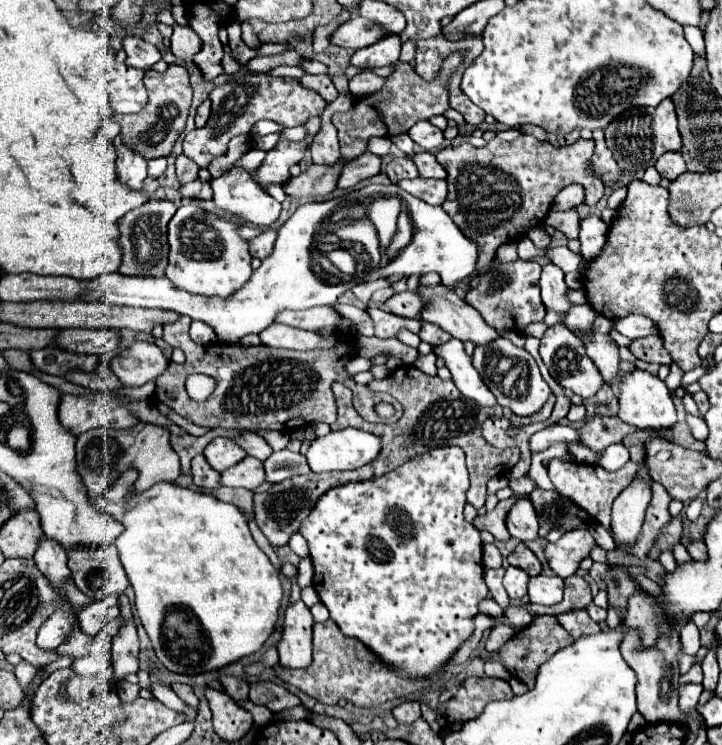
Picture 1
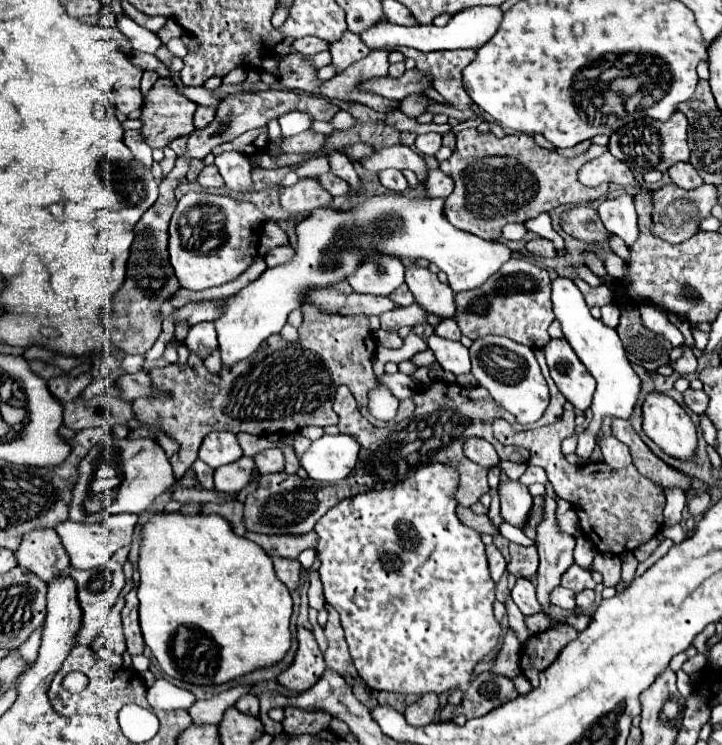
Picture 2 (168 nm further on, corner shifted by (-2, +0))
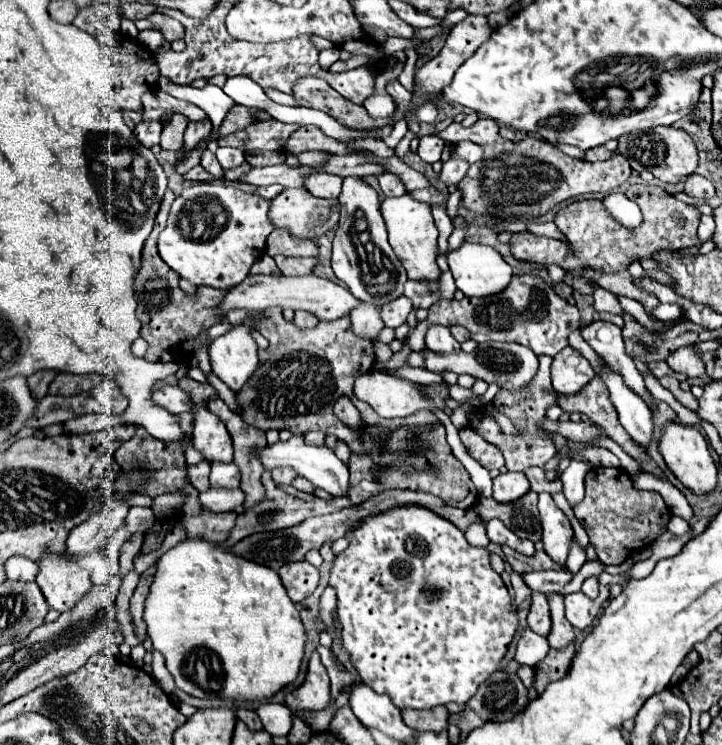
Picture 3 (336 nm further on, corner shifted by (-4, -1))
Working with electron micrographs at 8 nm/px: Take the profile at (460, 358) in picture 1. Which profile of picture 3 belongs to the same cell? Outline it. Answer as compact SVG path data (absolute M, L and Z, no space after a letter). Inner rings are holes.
M430 327L426 333L426 347L438 355L460 351L460 343L450 335L450 329L446 327Z

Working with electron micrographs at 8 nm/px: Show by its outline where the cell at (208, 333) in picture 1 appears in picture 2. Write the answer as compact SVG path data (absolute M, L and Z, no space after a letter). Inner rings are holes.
M200 322L200 324L192 326L184 342L186 342L186 348L190 352L194 352L198 358L202 358L202 360L208 358L218 348L214 322Z

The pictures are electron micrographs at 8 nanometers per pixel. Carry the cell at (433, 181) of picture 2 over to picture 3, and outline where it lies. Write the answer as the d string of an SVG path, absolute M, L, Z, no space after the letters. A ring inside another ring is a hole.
M450 157L448 161L444 161L444 167L442 167L438 179L440 179L444 185L458 185L460 179L466 175L466 171L468 171L468 163L466 163L466 161L462 161L462 159L452 159L452 157Z

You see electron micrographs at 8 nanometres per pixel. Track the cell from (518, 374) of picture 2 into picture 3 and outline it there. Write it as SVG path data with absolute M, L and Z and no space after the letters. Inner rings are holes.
M488 341L488 343L480 343L476 347L476 351L472 353L454 353L454 355L434 355L432 351L426 349L426 369L430 369L432 373L442 373L442 371L454 371L456 375L460 373L468 373L472 377L484 379L486 383L494 383L500 389L508 389L508 391L524 391L530 381L536 377L538 371L538 357L528 349L522 347L518 343L498 343L498 341Z

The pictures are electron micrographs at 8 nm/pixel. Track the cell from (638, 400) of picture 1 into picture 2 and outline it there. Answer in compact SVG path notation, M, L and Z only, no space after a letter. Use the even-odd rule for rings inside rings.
M652 392L646 396L644 408L644 432L646 436L668 456L682 460L682 462L698 462L696 458L696 444L698 444L698 434L696 434L696 426L690 420L690 416L686 414L686 410L676 404L670 396L660 394L660 392Z

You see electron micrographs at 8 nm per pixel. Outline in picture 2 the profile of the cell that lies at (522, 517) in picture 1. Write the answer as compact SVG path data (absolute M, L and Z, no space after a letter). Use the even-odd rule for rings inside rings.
M504 480L498 486L498 496L502 506L502 518L512 526L522 528L532 508L532 496L528 488L518 480Z

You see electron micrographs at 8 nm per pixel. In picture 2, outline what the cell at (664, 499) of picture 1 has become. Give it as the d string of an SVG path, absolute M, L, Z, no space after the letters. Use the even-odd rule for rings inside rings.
M565 410L556 424L536 430L516 430L506 420L496 420L494 434L502 444L524 446L530 450L532 456L528 464L536 464L546 470L554 492L562 500L568 500L572 504L574 512L578 514L582 534L592 540L594 548L600 554L620 556L626 552L634 552L638 546L646 544L652 536L656 536L662 528L662 510L666 504L664 490L650 478L642 476L634 466L628 466L624 470L612 470L610 466L604 466L604 462L590 462L586 466L568 464L562 453L561 443L574 434L575 417L574 411Z

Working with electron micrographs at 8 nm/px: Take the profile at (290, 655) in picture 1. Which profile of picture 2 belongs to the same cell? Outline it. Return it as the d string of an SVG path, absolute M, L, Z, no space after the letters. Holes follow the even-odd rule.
M298 628L298 652L296 652L294 664L278 676L278 682L284 688L290 688L302 694L320 680L324 670L326 670L326 664L324 664L322 652L318 650L314 634L306 628Z

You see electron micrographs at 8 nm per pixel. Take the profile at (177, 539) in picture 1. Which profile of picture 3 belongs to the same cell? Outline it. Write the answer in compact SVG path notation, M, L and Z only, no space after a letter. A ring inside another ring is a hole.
M188 537L184 541L180 541L176 547L172 547L170 551L166 551L158 561L156 561L156 573L154 573L154 581L150 585L148 597L146 597L146 607L144 607L144 623L148 627L148 637L152 639L152 645L156 651L160 651L166 659L166 667L172 673L176 687L182 689L188 695L194 697L202 697L202 699L214 699L214 697L222 697L222 699L248 699L248 701L260 701L266 699L270 695L274 695L276 691L280 691L284 685L290 685L300 669L300 661L304 655L304 643L306 643L306 635L304 635L304 627L298 615L296 605L292 603L292 599L286 595L286 589L282 587L278 573L270 567L258 565L254 561L248 561L236 553L230 553L230 549L216 545L216 543L208 543L206 539L198 539L198 537Z

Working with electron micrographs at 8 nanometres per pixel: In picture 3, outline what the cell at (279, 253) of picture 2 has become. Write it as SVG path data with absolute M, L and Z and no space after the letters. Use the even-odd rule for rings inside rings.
M278 255L274 259L276 259L276 265L282 271L282 275L306 275L306 273L312 273L312 267L316 265L316 257Z

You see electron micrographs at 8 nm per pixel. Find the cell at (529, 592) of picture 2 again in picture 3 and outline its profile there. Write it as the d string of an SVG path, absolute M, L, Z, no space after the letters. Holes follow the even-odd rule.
M532 591L532 603L528 613L528 627L538 635L548 635L550 631L550 611L546 603L546 595L540 591Z

